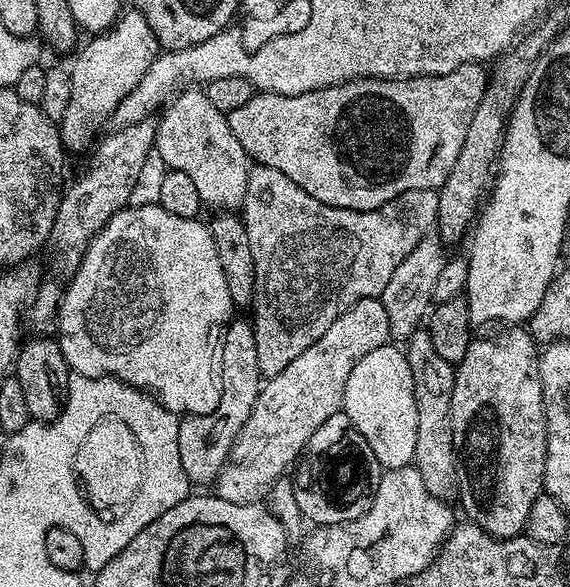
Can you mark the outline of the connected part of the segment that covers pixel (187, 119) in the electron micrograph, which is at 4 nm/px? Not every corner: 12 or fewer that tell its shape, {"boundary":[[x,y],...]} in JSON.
{"boundary":[[185,89],[156,120],[166,168],[236,212],[251,160],[228,114]]}

